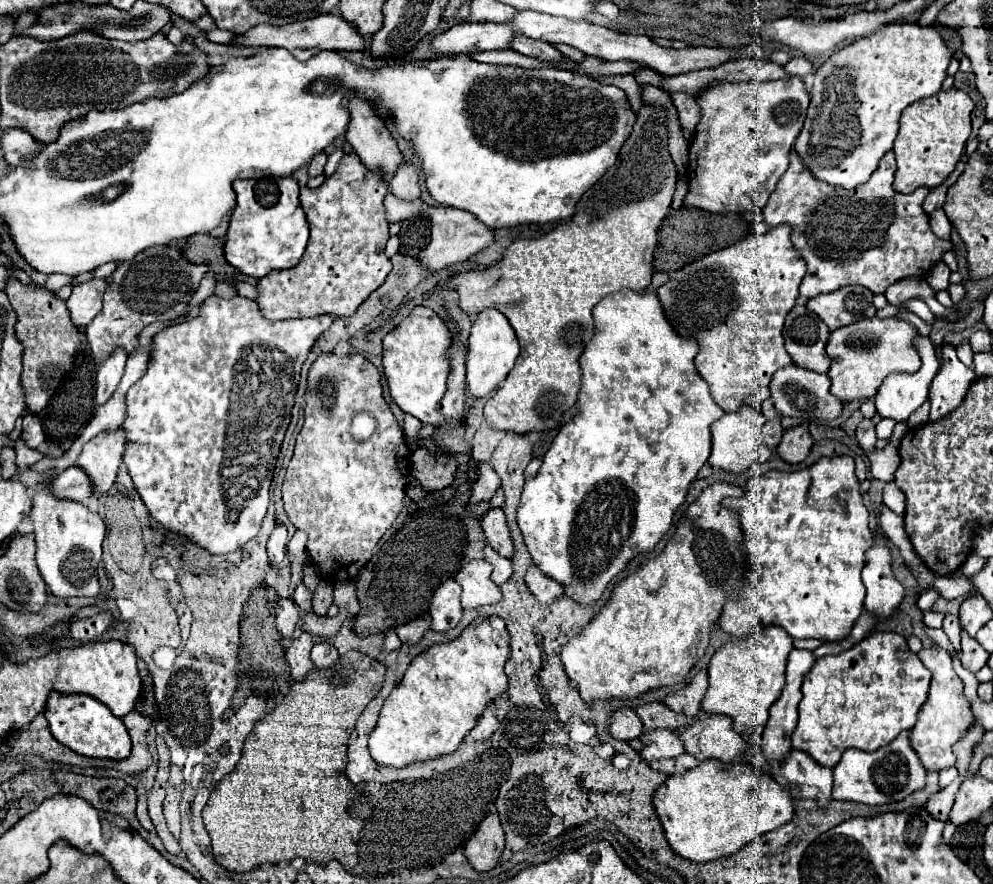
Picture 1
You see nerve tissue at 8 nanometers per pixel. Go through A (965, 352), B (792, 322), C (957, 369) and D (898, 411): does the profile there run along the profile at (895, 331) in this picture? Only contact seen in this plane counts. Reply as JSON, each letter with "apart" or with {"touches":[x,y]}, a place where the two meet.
{"A":"apart","B":{"touches":[826,352]},"C":"apart","D":{"touches":[904,371]}}

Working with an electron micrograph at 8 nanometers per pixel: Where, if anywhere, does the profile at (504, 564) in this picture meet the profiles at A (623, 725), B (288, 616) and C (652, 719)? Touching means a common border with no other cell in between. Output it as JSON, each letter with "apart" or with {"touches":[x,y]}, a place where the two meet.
{"A":"apart","B":"apart","C":"apart"}

